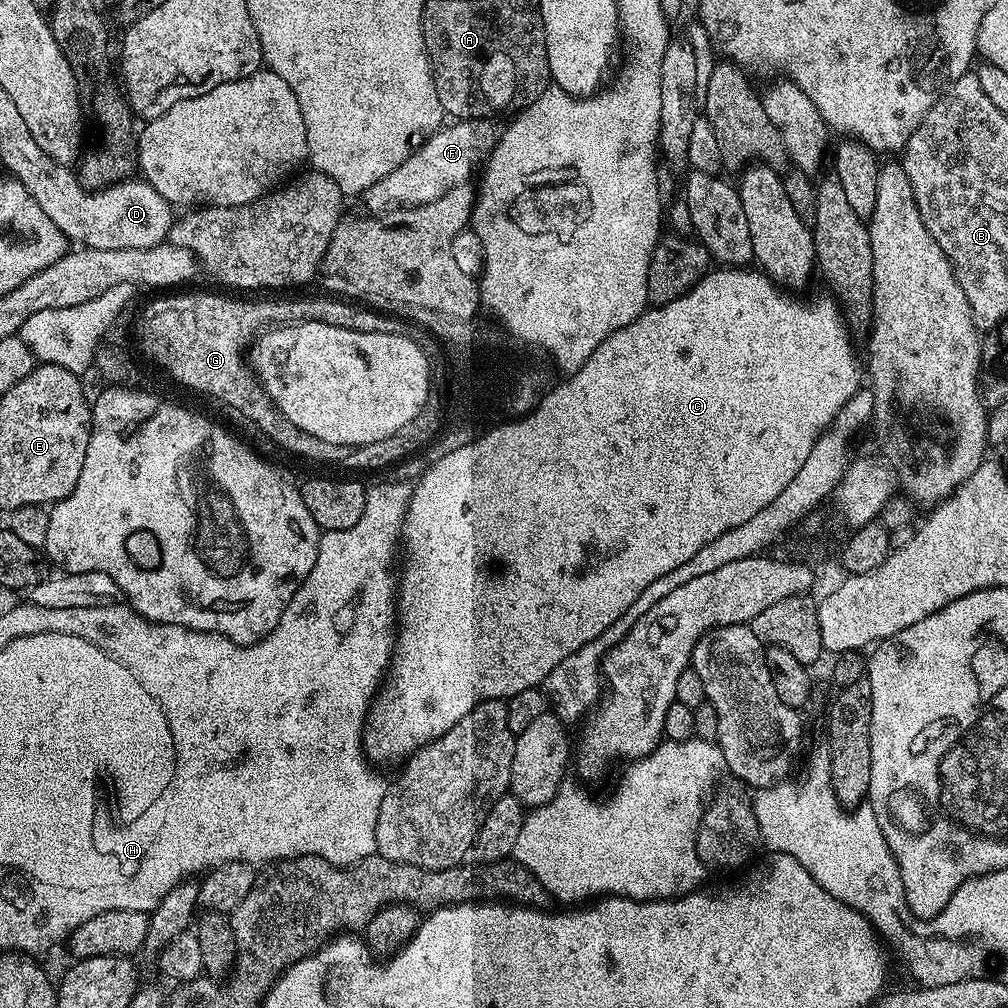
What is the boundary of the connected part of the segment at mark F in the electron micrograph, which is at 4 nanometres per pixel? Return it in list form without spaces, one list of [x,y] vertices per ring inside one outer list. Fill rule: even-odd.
[[[488,118],[478,120],[456,120],[455,122],[445,123],[436,129],[431,136],[425,139],[401,164],[397,164],[395,170],[386,174],[381,180],[371,181],[362,193],[362,201],[369,208],[369,213],[384,214],[380,212],[392,212],[397,208],[416,208],[420,204],[429,204],[442,194],[459,189],[463,180],[468,180],[472,176],[472,171],[479,169],[487,161],[495,148],[498,139],[498,128],[492,125],[493,121]]]

